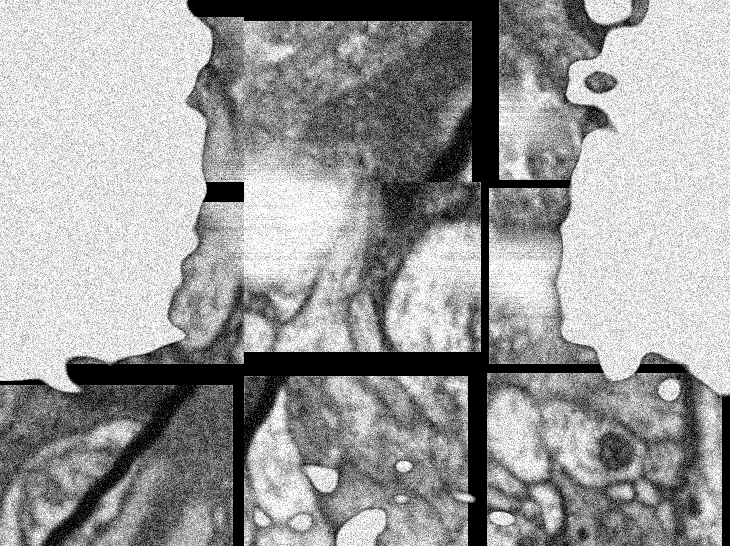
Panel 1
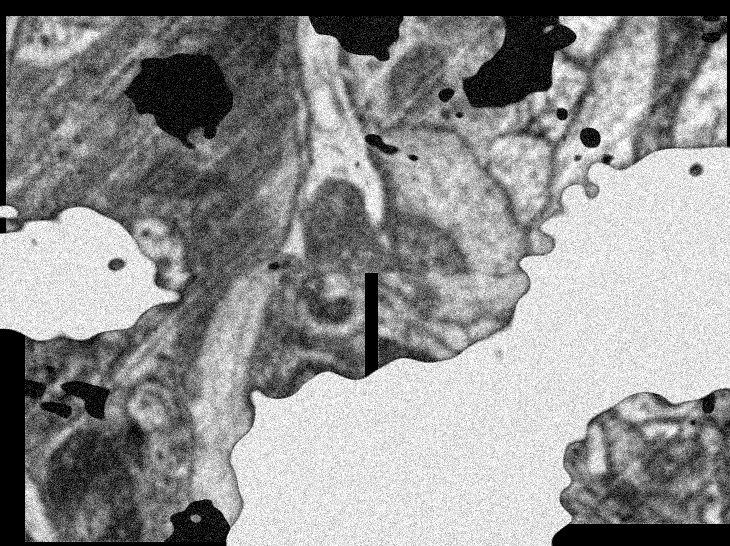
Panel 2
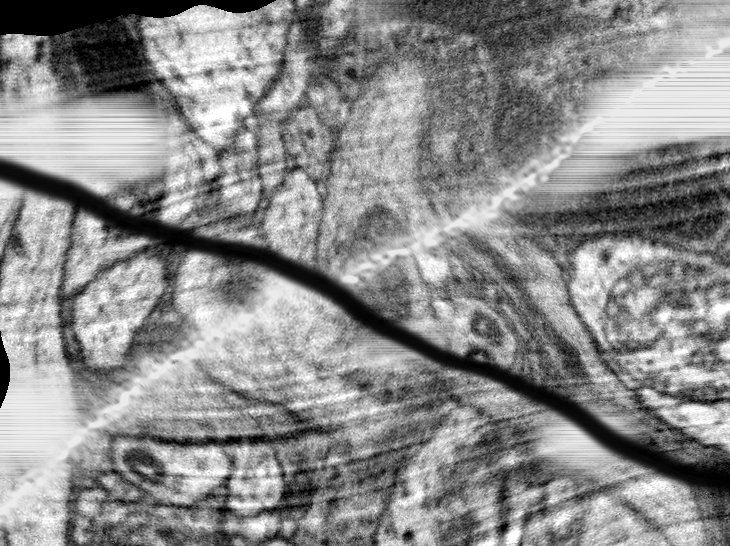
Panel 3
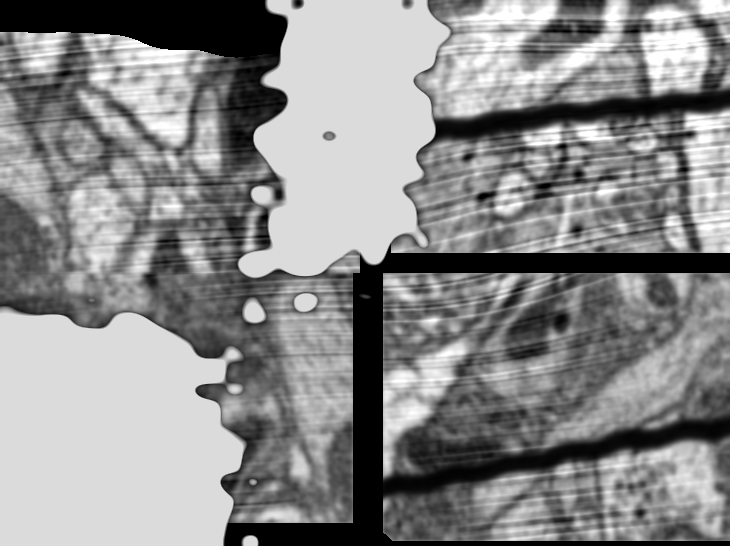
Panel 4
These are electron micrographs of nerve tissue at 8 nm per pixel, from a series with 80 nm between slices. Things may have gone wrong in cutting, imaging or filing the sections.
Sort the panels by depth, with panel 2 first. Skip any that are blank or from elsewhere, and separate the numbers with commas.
2, 1, 3, 4

